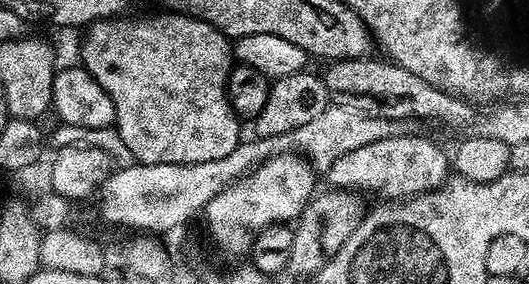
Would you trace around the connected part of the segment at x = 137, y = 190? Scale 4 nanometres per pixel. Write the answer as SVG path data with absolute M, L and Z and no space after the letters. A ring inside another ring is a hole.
M353 105L342 106L346 107L326 107L324 113L308 121L308 125L300 125L300 129L287 135L253 137L247 143L246 140L239 142L228 157L220 157L216 161L180 165L137 162L121 166L124 168L113 170L99 187L100 217L110 225L124 225L134 228L134 231L163 235L167 227L180 223L182 219L193 220L197 215L201 216L212 197L220 194L225 187L231 187L243 175L250 174L259 163L265 163L273 155L297 153L309 159L315 172L325 173L333 163L340 161L344 153L352 153L352 149L360 149L360 145L372 145L372 141L384 141L393 135L403 134L401 122L369 115Z

